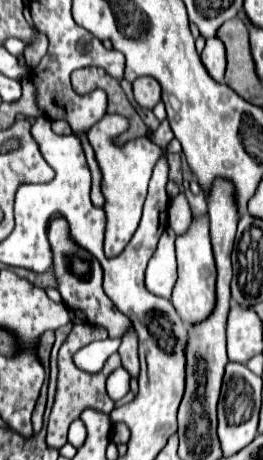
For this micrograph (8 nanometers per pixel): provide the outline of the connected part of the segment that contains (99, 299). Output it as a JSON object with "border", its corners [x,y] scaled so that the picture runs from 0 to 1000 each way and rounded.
{"border":[[[217,474],[202,478],[194,496],[186,496],[186,526],[202,535],[202,557],[209,557],[209,596],[224,604],[224,635],[240,657],[255,661],[262,674],[316,674],[338,691],[346,704],[392,709],[422,735],[460,735],[475,722],[490,722],[506,713],[498,696],[452,678],[437,670],[437,661],[414,652],[414,643],[399,643],[392,635],[392,587],[369,570],[369,561],[354,561],[331,543],[300,539],[270,517],[262,517],[262,487],[247,474]]]}

